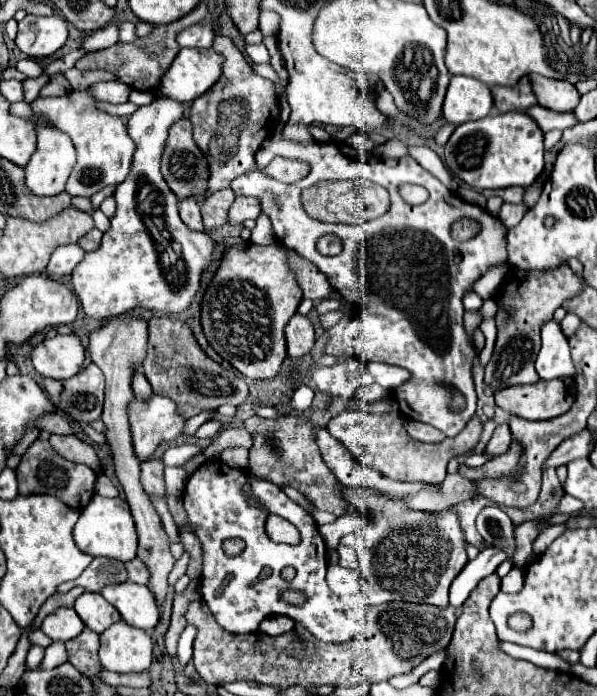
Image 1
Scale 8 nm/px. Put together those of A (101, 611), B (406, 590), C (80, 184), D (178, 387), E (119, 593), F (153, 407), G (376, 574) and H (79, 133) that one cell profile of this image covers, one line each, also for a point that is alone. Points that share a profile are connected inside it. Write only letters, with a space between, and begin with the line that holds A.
A
B G
C H
D
E
F

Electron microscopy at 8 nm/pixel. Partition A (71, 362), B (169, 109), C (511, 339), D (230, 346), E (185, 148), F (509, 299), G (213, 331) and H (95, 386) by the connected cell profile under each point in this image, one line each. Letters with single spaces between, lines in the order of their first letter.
A
B
C F
D G
E
H

